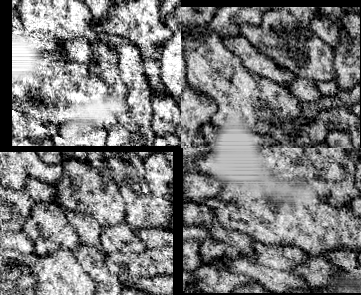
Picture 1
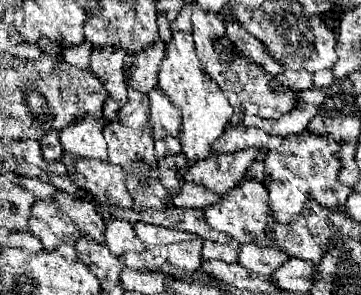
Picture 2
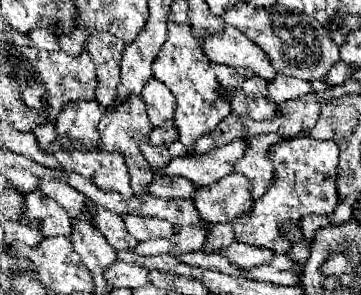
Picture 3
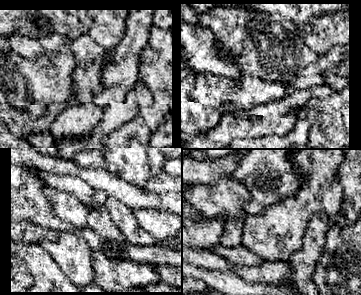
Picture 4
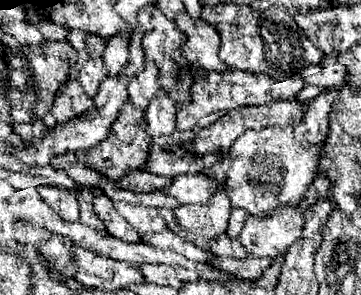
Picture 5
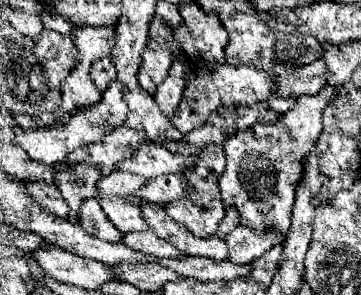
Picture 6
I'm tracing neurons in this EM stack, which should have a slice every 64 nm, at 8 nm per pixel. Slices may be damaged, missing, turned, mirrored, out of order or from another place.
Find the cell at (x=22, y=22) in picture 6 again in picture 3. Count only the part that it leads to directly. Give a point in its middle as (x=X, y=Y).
(x=41, y=39)

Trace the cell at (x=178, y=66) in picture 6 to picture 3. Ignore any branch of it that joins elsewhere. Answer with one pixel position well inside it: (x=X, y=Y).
(x=166, y=133)

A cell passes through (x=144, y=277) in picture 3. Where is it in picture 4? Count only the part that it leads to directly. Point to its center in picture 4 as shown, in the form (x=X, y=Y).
(x=113, y=276)

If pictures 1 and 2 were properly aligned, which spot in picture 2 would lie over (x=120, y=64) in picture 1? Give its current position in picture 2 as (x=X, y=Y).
(x=120, y=74)

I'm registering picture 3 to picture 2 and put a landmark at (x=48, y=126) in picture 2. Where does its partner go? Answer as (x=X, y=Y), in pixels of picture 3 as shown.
(x=44, y=120)

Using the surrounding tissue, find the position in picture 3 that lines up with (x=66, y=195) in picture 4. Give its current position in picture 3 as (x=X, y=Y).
(x=48, y=197)

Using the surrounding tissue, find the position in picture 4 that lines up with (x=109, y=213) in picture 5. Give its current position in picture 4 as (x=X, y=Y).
(x=117, y=214)

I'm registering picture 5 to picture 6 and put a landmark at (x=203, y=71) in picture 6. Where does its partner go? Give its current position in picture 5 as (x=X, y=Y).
(x=193, y=74)

